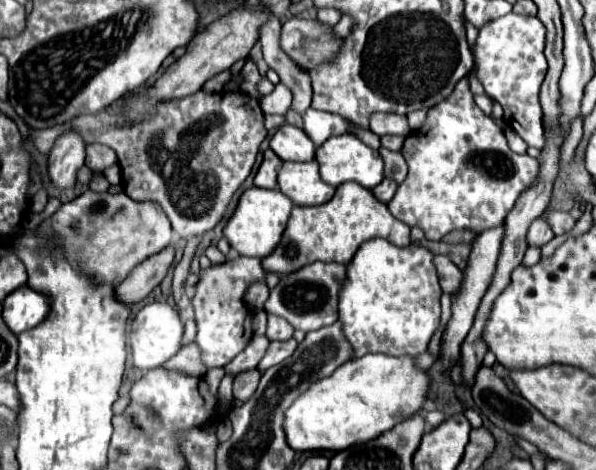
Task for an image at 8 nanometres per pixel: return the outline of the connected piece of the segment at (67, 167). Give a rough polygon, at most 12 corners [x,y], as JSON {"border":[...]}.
{"border":[[60,135],[50,151],[48,171],[58,189],[76,183],[84,165],[84,139]]}

